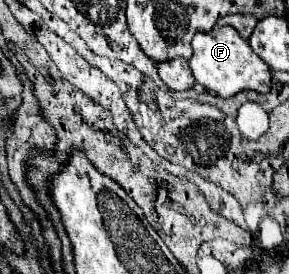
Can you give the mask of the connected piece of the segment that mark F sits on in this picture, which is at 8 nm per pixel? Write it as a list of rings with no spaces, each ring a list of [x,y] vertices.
[[[216,26],[210,32],[196,34],[192,40],[192,50],[192,58],[188,60],[190,70],[194,74],[194,80],[208,92],[222,98],[230,98],[242,90],[256,90],[260,94],[270,92],[270,68],[250,50],[250,44],[242,40],[234,28]]]

